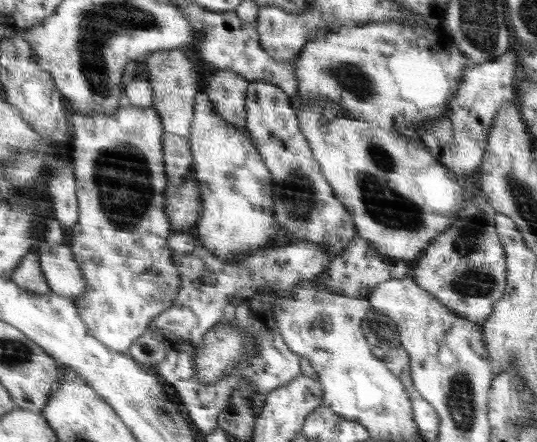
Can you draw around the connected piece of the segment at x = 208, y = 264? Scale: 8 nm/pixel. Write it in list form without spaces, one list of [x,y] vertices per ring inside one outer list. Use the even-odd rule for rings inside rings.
[[[194,234],[196,249],[192,254],[172,253],[172,263],[180,272],[180,284],[176,291],[176,299],[169,309],[156,315],[146,331],[146,335],[152,336],[159,342],[164,342],[168,350],[179,351],[188,354],[200,347],[203,335],[216,323],[226,319],[224,309],[230,305],[232,299],[254,298],[256,291],[264,287],[276,287],[276,289],[290,289],[298,281],[310,281],[317,279],[332,261],[332,257],[326,253],[324,247],[312,243],[312,241],[298,242],[294,244],[280,244],[274,248],[260,248],[252,250],[252,254],[242,254],[240,260],[232,262],[232,265],[218,256],[210,254],[208,248],[204,248],[198,234]]]

